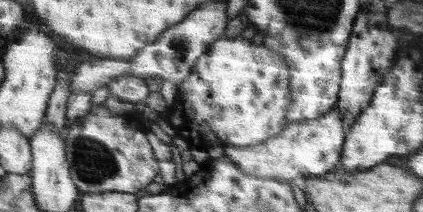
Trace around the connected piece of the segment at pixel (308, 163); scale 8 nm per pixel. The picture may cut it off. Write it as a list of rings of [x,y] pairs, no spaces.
[[[335,106],[331,112],[324,114],[323,117],[319,117],[315,121],[301,121],[289,124],[284,128],[283,133],[277,134],[276,138],[271,138],[269,141],[261,143],[261,145],[249,147],[227,146],[224,148],[224,156],[233,159],[245,174],[255,174],[257,178],[278,178],[289,183],[295,178],[305,179],[333,172],[342,160],[346,140],[347,129],[345,128],[344,115],[341,110],[338,110],[338,106]]]

